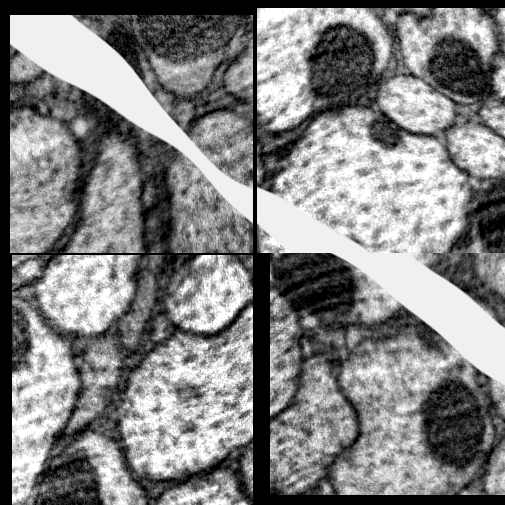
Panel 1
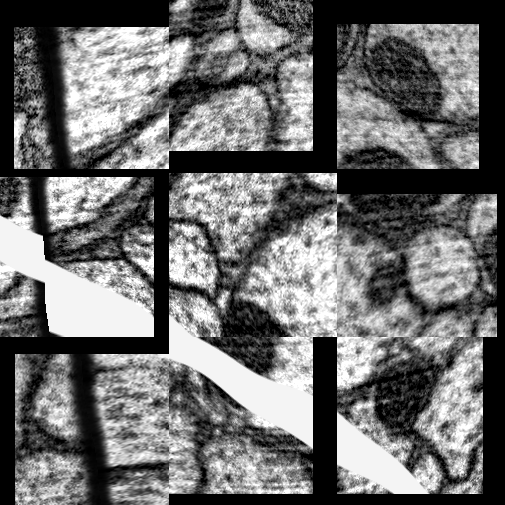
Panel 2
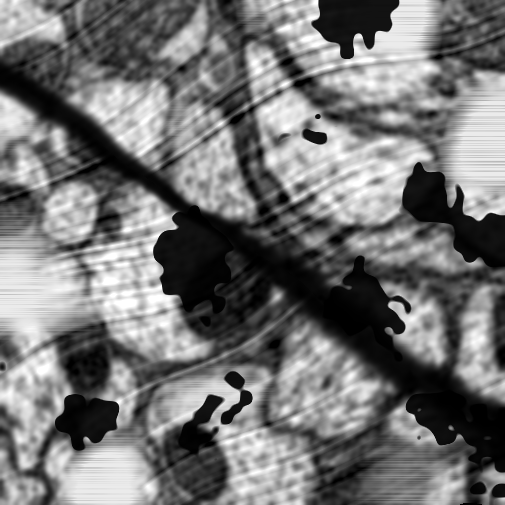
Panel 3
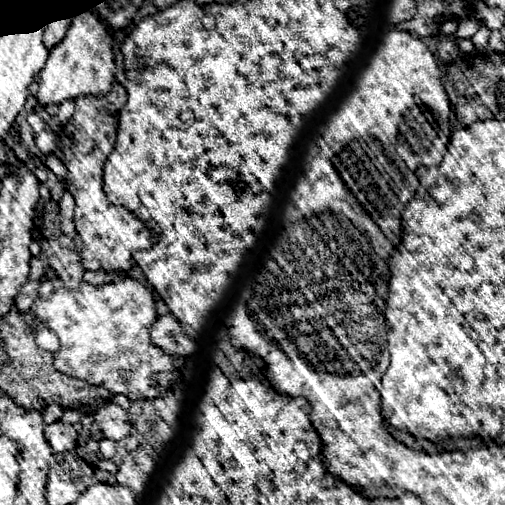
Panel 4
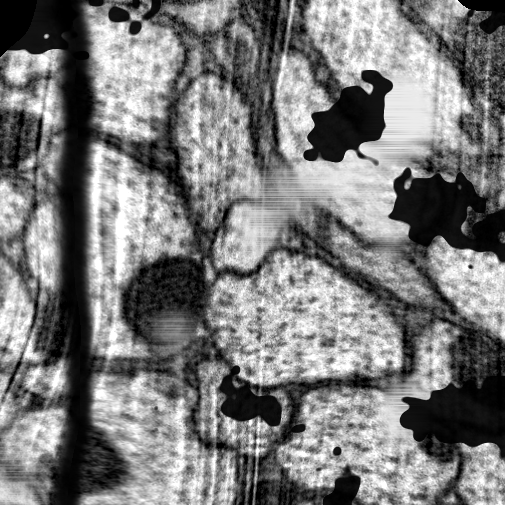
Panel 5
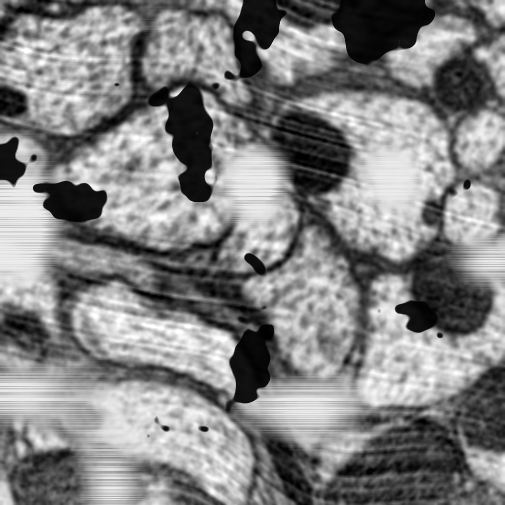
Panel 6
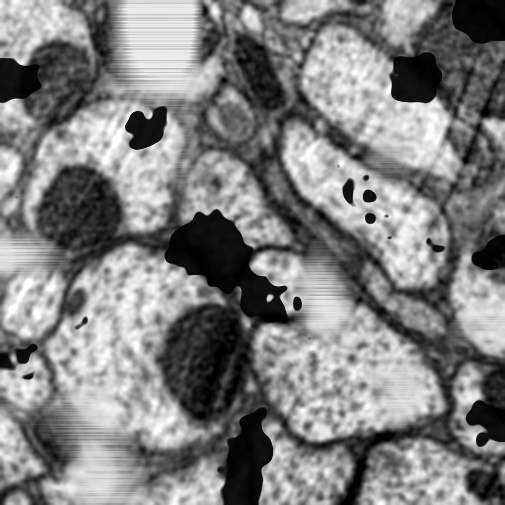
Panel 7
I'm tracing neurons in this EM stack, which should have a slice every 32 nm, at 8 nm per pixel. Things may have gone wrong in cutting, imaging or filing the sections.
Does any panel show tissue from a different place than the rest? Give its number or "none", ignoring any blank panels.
4

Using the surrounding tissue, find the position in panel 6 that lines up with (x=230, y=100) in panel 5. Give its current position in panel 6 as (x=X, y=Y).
(x=302, y=359)

